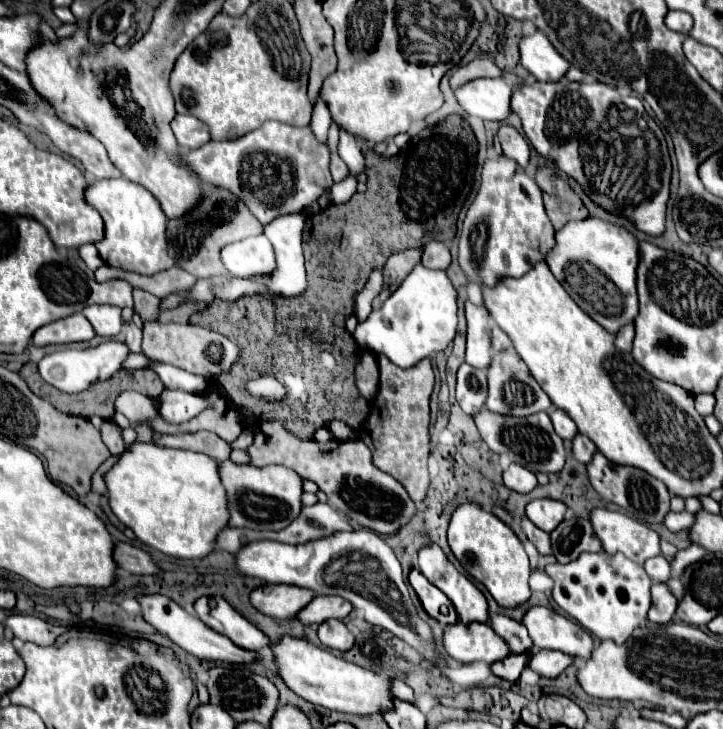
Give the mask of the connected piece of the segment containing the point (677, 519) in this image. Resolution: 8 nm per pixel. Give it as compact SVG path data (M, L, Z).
M669 512L663 520L663 524L671 530L671 532L681 532L685 528L689 528L693 524L693 513L689 512Z

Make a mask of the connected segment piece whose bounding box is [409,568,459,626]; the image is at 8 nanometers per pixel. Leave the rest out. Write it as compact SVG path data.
M413 568L413 572L409 574L409 582L411 582L411 586L415 588L415 592L417 592L417 596L419 596L421 604L423 604L423 608L427 610L427 614L429 614L431 618L439 620L439 622L445 624L445 626L459 622L457 612L455 612L451 600L449 600L439 588L435 588L419 570Z

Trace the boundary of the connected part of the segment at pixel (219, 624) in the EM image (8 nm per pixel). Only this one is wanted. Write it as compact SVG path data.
M221 596L199 598L195 602L195 612L203 624L231 638L237 646L245 650L261 650L273 644L259 628L255 628L249 620L237 614Z

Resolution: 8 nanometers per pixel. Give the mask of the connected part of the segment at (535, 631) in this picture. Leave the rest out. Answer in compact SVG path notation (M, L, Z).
M533 606L525 618L523 624L529 630L529 636L537 648L549 648L565 652L573 658L587 660L589 652L593 652L595 642L585 628L575 624L567 616L559 616L551 608Z

